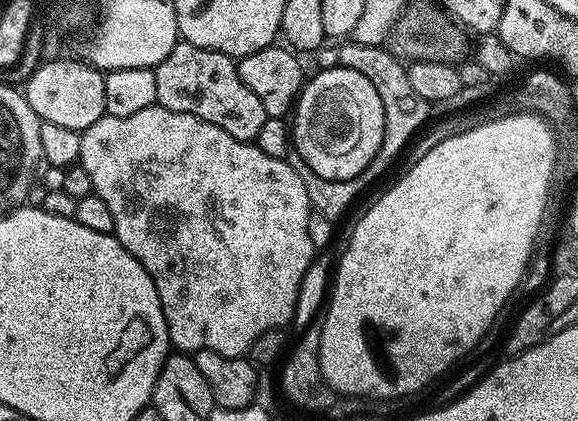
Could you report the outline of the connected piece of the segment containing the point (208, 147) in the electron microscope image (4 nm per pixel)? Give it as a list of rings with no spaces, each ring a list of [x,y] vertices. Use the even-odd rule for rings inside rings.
[[[158,104],[141,108],[141,112],[133,112],[133,116],[113,116],[106,113],[101,120],[97,120],[97,124],[82,131],[82,136],[78,165],[83,166],[85,172],[89,172],[92,191],[101,196],[101,200],[105,200],[105,205],[109,207],[109,213],[113,216],[115,239],[143,265],[145,272],[149,272],[157,288],[161,308],[165,312],[165,324],[171,337],[171,346],[176,351],[212,350],[221,356],[241,358],[250,351],[254,341],[264,331],[286,327],[292,321],[302,277],[305,276],[311,262],[315,261],[317,249],[313,241],[309,240],[306,228],[307,217],[313,211],[309,195],[301,176],[289,166],[286,158],[265,156],[265,152],[261,152],[261,148],[255,142],[242,142],[229,136],[225,128],[209,124],[209,120],[201,120],[185,112],[173,112]]]

